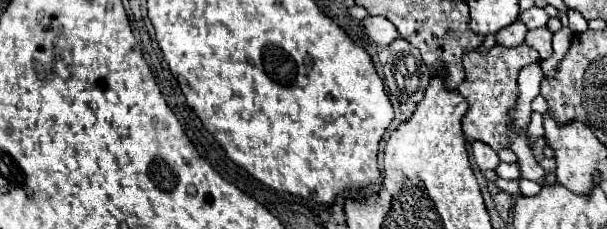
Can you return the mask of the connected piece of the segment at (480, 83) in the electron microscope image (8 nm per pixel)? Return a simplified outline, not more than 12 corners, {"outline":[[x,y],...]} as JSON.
{"outline":[[495,45],[465,55],[457,87],[469,109],[463,131],[495,151],[505,123],[517,73],[539,53]]}

